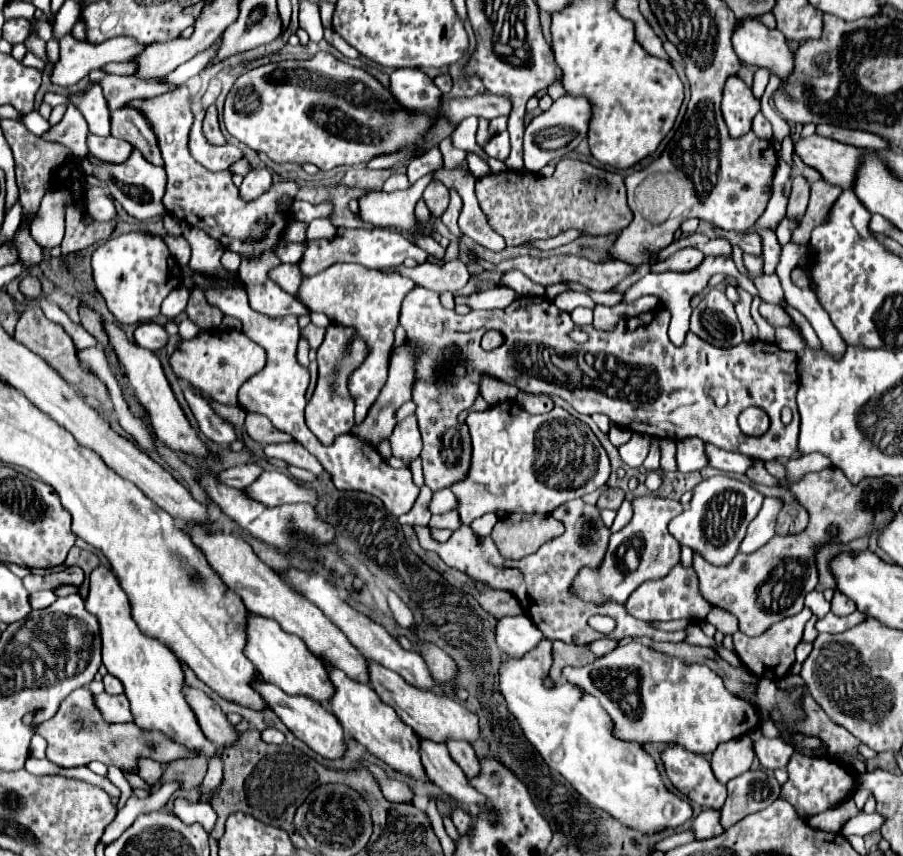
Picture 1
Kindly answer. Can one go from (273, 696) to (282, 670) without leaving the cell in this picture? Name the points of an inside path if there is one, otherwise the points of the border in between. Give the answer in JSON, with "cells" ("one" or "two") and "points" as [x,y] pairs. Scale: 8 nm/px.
{"cells":"two","points":[[256,671],[266,681],[277,685],[282,691],[290,695],[305,695],[322,705],[326,705]]}

